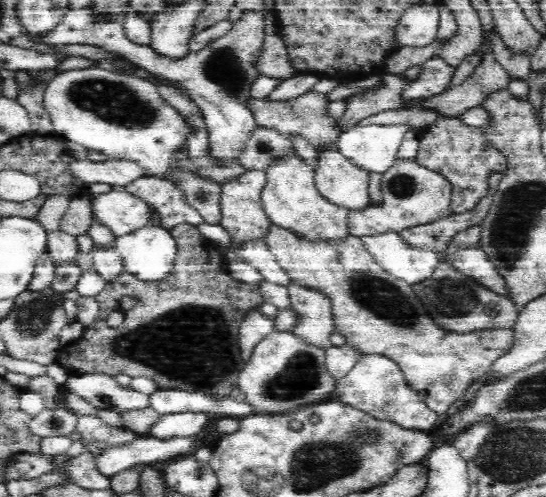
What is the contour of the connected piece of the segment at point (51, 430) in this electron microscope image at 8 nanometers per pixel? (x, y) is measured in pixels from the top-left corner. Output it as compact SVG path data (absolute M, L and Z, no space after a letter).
M67 407L49 409L45 408L41 413L32 416L28 428L40 438L68 436L76 430L78 415Z

